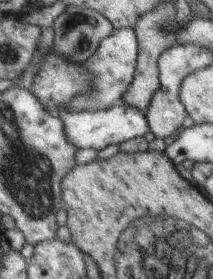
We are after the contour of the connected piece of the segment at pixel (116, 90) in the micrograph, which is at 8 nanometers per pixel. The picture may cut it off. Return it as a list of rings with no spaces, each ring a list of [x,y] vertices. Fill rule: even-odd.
[[[115,29],[105,38],[96,52],[82,62],[94,76],[93,90],[87,95],[73,99],[65,108],[66,111],[97,111],[107,109],[122,99],[123,92],[130,88],[134,82],[134,70],[137,67],[137,54],[139,51],[137,36],[134,29]]]

